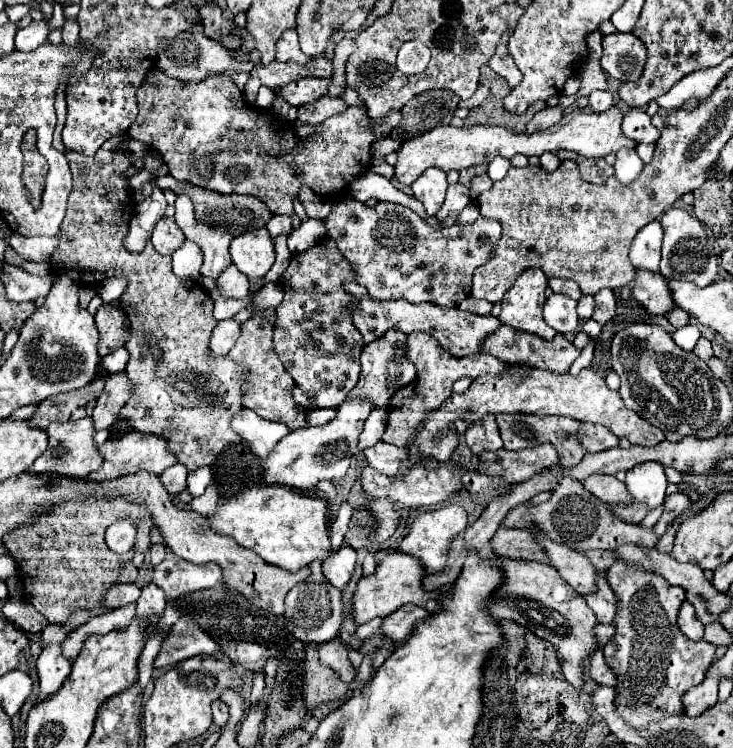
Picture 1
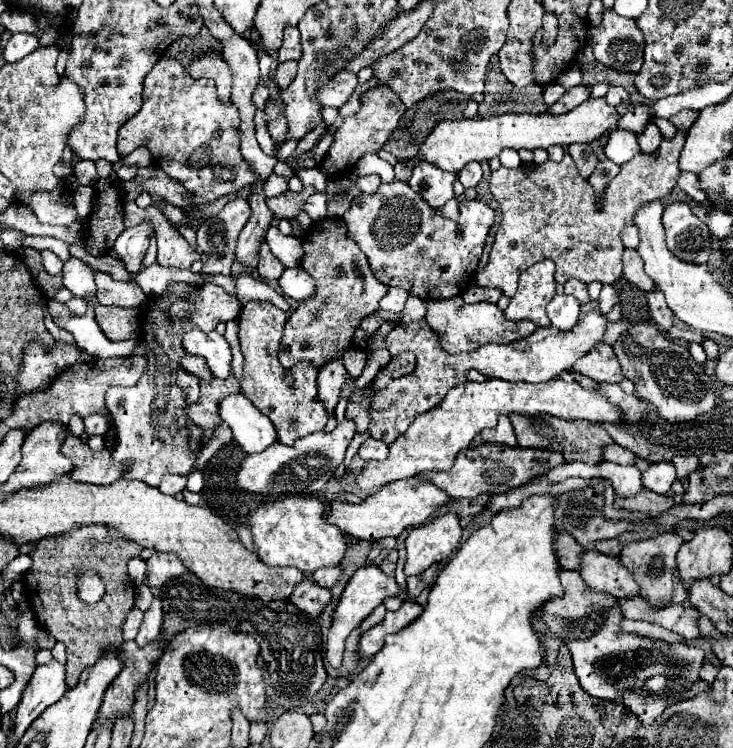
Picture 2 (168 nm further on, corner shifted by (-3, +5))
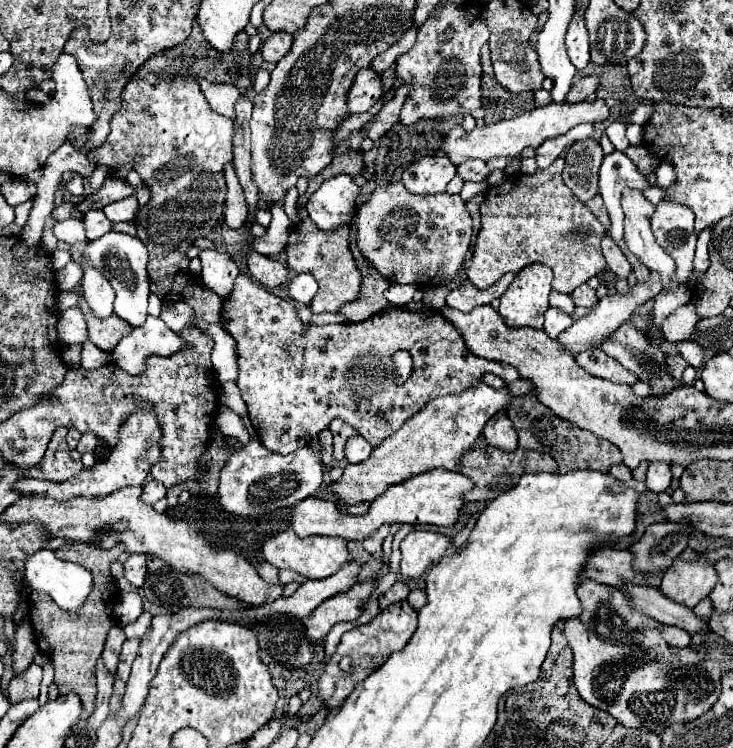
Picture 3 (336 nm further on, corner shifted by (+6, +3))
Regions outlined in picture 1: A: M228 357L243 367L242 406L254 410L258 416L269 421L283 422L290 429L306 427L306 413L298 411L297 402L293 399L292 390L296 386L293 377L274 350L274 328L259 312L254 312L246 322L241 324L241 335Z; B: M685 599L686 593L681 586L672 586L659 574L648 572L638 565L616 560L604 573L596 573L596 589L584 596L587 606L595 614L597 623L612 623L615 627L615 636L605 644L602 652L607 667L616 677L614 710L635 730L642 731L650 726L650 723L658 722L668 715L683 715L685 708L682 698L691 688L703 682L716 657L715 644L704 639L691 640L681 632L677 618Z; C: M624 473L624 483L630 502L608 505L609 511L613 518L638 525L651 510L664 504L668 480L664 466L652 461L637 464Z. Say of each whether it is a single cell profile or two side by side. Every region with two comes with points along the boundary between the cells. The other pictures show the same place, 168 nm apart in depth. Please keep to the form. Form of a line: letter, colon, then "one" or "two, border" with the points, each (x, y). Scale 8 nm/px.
A: one
B: two, border (604, 573), (603, 575), (608, 586), (615, 597), (615, 612), (612, 622)
C: one

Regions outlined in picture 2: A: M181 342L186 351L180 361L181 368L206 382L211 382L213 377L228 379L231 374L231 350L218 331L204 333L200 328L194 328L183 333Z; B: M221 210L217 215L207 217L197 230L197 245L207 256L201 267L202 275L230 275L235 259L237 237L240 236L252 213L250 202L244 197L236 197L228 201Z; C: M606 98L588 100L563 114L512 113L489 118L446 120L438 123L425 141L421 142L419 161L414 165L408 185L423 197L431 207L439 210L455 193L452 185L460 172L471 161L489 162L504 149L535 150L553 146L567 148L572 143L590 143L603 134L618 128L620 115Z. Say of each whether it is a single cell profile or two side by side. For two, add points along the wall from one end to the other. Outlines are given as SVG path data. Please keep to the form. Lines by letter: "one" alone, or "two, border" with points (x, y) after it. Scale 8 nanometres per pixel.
A: two, border (186, 354), (199, 354), (206, 362), (213, 376)
B: one
C: two, border (419, 160), (427, 160), (444, 170), (453, 171), (457, 174)

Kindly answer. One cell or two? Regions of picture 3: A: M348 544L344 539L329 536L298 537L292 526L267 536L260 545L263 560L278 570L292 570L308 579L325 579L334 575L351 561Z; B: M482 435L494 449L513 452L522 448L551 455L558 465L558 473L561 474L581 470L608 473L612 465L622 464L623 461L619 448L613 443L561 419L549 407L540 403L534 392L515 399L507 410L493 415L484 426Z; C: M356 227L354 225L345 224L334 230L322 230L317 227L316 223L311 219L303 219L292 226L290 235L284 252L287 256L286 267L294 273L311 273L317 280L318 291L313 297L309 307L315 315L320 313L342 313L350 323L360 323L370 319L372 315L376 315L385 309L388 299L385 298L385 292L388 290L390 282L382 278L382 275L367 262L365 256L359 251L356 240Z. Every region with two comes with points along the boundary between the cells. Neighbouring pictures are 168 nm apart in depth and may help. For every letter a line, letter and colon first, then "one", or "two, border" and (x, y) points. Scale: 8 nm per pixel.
A: one
B: two, border (506, 410), (506, 416), (517, 436), (518, 447)
C: two, border (351, 225), (348, 241), (361, 274), (361, 292), (354, 301), (347, 302), (337, 311)

